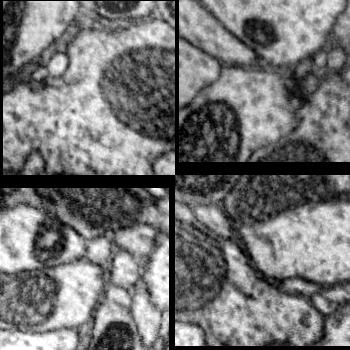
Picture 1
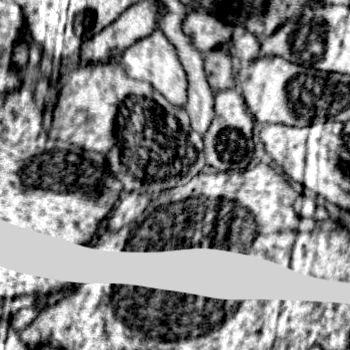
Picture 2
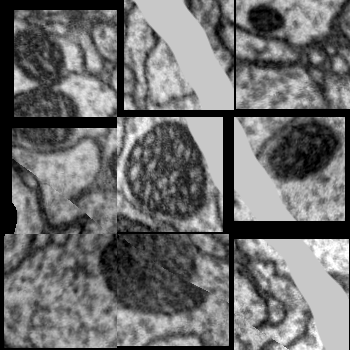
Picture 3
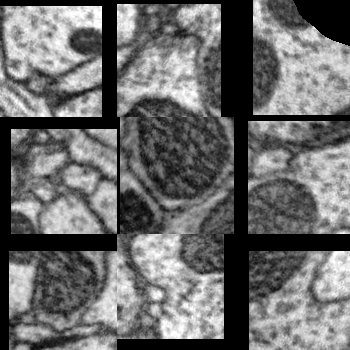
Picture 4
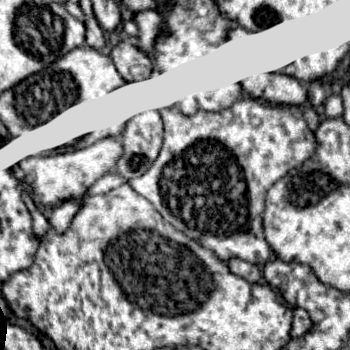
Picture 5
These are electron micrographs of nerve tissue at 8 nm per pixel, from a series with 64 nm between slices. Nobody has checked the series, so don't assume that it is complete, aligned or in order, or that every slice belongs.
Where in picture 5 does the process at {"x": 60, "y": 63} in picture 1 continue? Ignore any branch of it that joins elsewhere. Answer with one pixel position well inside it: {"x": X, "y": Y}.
{"x": 63, "y": 216}

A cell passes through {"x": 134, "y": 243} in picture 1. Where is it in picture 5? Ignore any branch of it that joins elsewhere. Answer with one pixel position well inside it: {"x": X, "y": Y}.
{"x": 107, "y": 11}

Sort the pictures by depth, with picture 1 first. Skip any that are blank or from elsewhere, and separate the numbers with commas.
1, 2, 4, 3, 5

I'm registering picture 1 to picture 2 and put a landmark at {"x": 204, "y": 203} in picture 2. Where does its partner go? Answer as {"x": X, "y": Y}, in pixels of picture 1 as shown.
{"x": 146, "y": 54}

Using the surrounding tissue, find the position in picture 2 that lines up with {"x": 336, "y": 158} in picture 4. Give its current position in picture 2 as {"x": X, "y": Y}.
{"x": 71, "y": 309}

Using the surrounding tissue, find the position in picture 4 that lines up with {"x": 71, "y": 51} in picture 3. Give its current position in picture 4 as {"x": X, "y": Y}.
{"x": 19, "y": 201}

